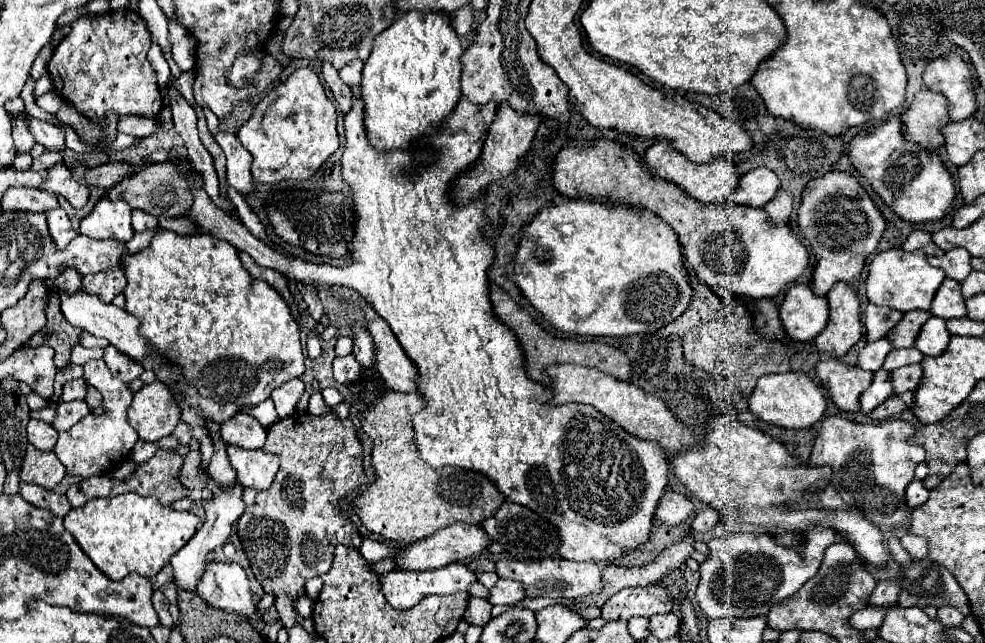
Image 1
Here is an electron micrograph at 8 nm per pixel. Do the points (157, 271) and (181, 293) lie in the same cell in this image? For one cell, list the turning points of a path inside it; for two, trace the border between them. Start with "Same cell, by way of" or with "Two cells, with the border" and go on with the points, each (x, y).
Same cell, by way of (176, 282)

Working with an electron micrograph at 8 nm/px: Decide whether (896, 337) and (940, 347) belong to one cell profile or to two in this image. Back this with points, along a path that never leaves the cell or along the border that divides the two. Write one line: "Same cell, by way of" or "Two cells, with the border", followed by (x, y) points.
Two cells, with the border (914, 346), (916, 337), (923, 329), (924, 323), (933, 316)

